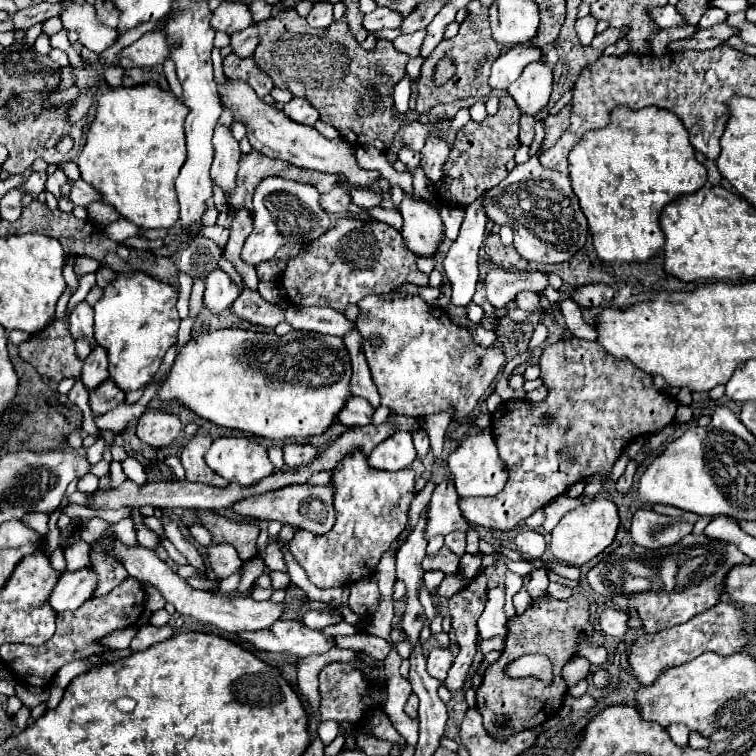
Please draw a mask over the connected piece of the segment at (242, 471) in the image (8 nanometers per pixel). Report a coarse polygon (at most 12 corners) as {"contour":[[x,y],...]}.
{"contour":[[245,436],[213,440],[205,462],[251,486],[275,470],[267,448]]}

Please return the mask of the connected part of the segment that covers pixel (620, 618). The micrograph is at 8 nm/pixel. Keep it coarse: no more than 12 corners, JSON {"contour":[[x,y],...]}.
{"contour":[[603,610],[599,628],[607,636],[621,638],[627,632],[627,614]]}

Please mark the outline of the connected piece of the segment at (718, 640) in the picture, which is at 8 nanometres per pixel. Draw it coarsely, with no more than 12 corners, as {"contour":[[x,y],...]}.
{"contour":[[731,602],[643,634],[629,664],[639,684],[703,652],[745,646]]}

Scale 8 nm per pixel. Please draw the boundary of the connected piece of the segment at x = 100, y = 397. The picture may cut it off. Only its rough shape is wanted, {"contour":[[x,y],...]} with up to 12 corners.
{"contour":[[111,378],[89,390],[95,416],[109,412],[125,394]]}

